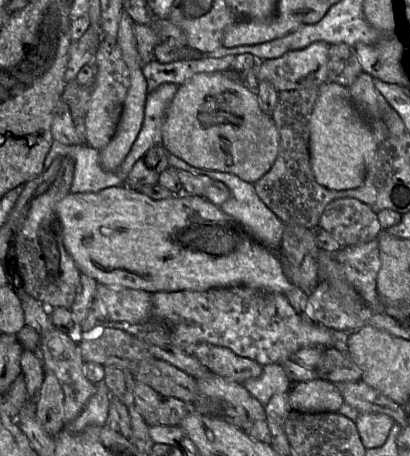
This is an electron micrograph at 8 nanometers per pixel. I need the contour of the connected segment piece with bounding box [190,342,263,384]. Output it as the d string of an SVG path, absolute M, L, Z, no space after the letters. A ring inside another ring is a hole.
M206 342L195 344L190 349L190 354L214 374L241 384L259 377L263 371L263 366L254 360L238 356L226 347Z

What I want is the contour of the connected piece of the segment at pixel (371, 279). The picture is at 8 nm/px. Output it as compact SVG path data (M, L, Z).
M378 240L341 247L335 260L345 269L346 278L370 304L380 302L376 278L380 268Z

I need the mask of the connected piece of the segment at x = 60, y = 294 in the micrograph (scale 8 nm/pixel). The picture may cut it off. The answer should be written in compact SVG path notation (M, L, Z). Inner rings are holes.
M65 158L60 165L55 181L43 194L31 201L27 215L16 231L14 247L24 290L46 308L71 309L76 298L81 273L64 246L57 205L70 192L74 162L70 158Z

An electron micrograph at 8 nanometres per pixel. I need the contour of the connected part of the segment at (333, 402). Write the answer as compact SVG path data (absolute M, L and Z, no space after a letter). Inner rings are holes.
M320 377L293 383L288 394L291 410L298 412L338 412L344 404L335 384Z

